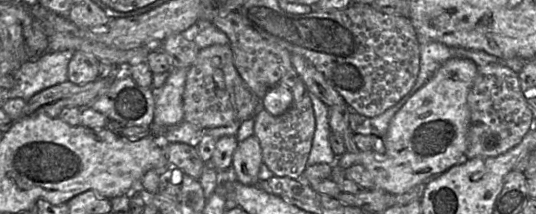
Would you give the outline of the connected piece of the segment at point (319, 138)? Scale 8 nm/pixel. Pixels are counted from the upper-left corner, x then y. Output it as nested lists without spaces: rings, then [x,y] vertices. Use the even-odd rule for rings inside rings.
[[[312,93],[308,94],[313,105],[316,126],[307,165],[310,166],[320,163],[334,164],[337,157],[334,155],[329,143],[331,132],[328,122],[329,107],[316,95]]]

